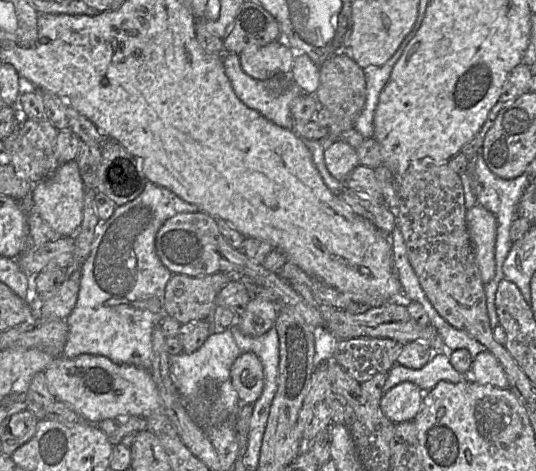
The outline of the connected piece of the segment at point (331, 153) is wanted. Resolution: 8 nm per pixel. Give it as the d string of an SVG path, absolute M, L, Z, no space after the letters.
M344 142L328 143L324 150L324 161L330 174L340 182L344 182L359 165L356 150Z

